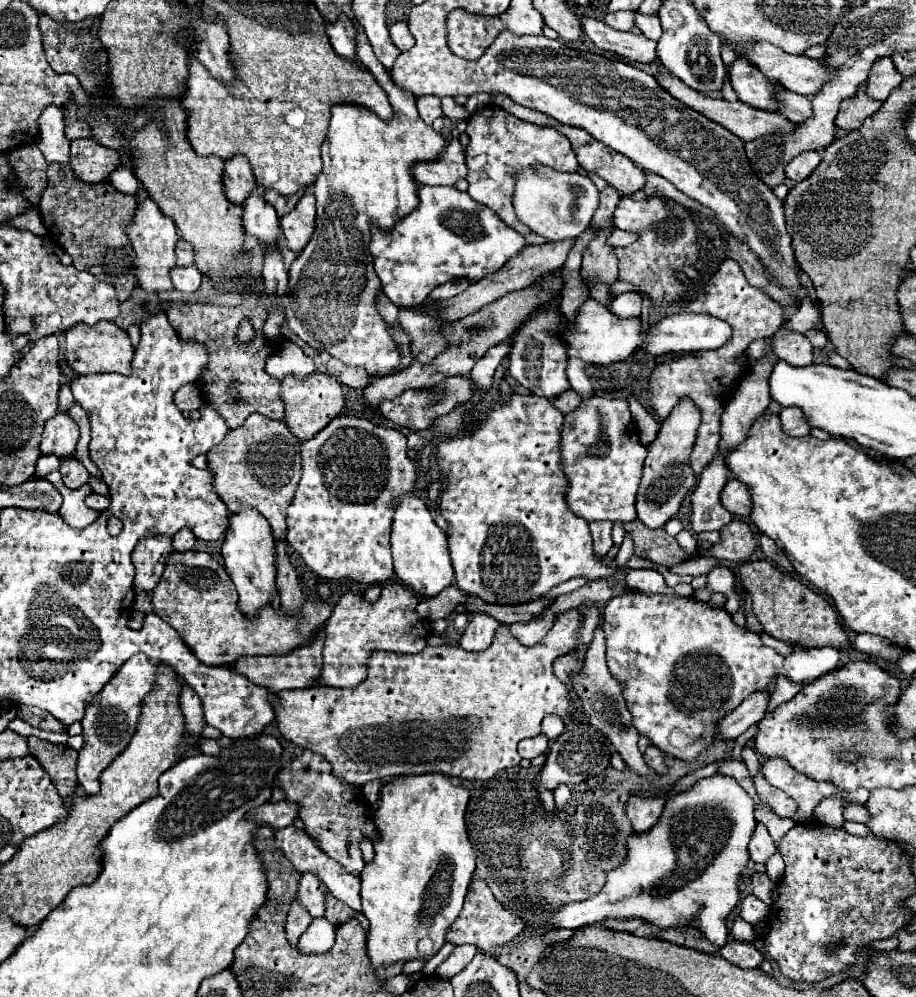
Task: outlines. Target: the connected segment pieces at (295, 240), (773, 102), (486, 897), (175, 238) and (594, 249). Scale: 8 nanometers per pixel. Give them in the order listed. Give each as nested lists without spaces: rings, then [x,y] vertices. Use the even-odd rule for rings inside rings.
[[[307,190],[303,198],[297,202],[295,210],[281,218],[281,230],[285,242],[295,254],[299,254],[311,240],[315,230],[315,214],[317,214],[315,196],[311,190]]]
[[[735,60],[729,70],[731,76],[731,86],[737,92],[739,100],[767,112],[779,112],[781,102],[777,100],[777,90],[779,84],[771,84],[759,68],[751,68],[747,60]]]
[[[473,880],[465,896],[465,906],[461,910],[461,916],[455,920],[451,932],[446,934],[445,939],[454,945],[471,944],[481,952],[491,952],[497,946],[507,944],[521,930],[523,930],[523,922],[493,898],[489,886],[483,880]]]
[[[147,198],[143,204],[139,204],[135,222],[127,228],[127,236],[137,254],[135,266],[137,266],[139,286],[145,292],[155,292],[155,294],[173,290],[169,272],[175,268],[175,246],[179,242],[179,234],[177,234],[173,220],[167,218],[151,198]]]
[[[611,228],[601,230],[595,240],[587,246],[581,264],[581,276],[589,282],[589,294],[599,304],[611,306],[613,294],[611,284],[617,280],[617,260],[611,246],[605,244],[605,238],[611,234]]]

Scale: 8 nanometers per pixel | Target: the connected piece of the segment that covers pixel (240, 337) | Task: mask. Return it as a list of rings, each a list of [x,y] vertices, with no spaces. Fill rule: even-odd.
[[[241,320],[239,332],[237,332],[237,336],[235,336],[235,342],[237,342],[237,344],[249,344],[251,338],[255,338],[255,330],[253,330],[251,320]]]

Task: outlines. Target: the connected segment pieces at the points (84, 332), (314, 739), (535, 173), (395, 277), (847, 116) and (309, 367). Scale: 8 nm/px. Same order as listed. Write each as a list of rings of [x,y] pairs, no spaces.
[[[101,320],[95,326],[75,324],[75,328],[67,330],[65,334],[65,350],[63,356],[67,364],[79,374],[99,374],[99,372],[117,372],[123,376],[131,374],[131,360],[133,360],[133,346],[125,330],[121,330],[115,322]]]
[[[571,608],[555,616],[551,630],[535,646],[523,646],[511,634],[509,626],[501,624],[495,630],[493,644],[483,652],[467,652],[459,644],[427,646],[419,654],[373,652],[367,664],[367,678],[355,688],[311,686],[303,690],[285,690],[271,694],[271,706],[283,738],[321,754],[333,764],[333,774],[353,786],[363,786],[377,776],[387,780],[427,772],[441,772],[465,780],[487,780],[503,768],[519,766],[521,758],[517,756],[517,744],[523,738],[539,736],[541,720],[545,716],[555,714],[585,722],[585,716],[575,708],[567,686],[563,686],[551,670],[557,656],[577,648],[581,626],[583,614],[579,608]]]
[[[547,166],[523,170],[517,176],[513,198],[517,218],[527,224],[535,234],[545,236],[547,240],[577,238],[589,226],[593,214],[599,208],[599,190],[587,176],[581,176],[577,172],[561,174]]]
[[[419,186],[417,194],[419,206],[391,232],[373,228],[369,244],[383,292],[395,306],[419,306],[435,286],[455,278],[481,280],[523,250],[523,236],[505,226],[493,210],[471,200],[467,192],[453,186]]]
[[[861,86],[855,96],[851,96],[851,98],[847,98],[847,100],[841,102],[839,114],[835,118],[835,124],[839,128],[847,130],[847,132],[859,130],[861,124],[863,124],[863,120],[869,118],[869,116],[873,116],[881,108],[881,104],[883,102],[869,98],[865,94],[865,86]]]
[[[283,342],[269,358],[267,358],[267,364],[265,364],[265,372],[269,376],[275,376],[275,378],[283,378],[285,374],[293,374],[293,376],[307,376],[307,374],[313,374],[315,372],[315,364],[313,360],[303,354],[303,350],[293,344],[293,342]]]

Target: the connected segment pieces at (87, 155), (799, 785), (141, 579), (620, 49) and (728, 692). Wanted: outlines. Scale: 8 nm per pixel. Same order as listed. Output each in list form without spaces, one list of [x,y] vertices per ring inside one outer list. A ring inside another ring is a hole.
[[[91,138],[71,142],[69,166],[75,172],[75,178],[83,182],[105,182],[107,176],[117,168],[117,164],[117,152],[97,144]]]
[[[767,758],[761,764],[761,772],[771,786],[781,788],[799,804],[797,810],[799,824],[807,824],[811,820],[813,810],[819,806],[823,798],[841,794],[841,790],[835,788],[833,784],[811,780],[809,776],[803,776],[803,772],[795,772],[783,758]]]
[[[145,536],[133,550],[133,564],[135,564],[135,586],[143,592],[151,592],[159,582],[165,558],[171,552],[171,538],[169,536]]]
[[[581,18],[585,34],[593,40],[595,46],[615,52],[619,56],[631,58],[639,64],[651,64],[657,60],[657,42],[645,36],[637,36],[633,32],[619,32],[607,26],[597,18]]]
[[[629,592],[625,596],[615,596],[611,598],[611,602],[605,606],[603,610],[603,632],[605,632],[605,642],[607,642],[607,666],[609,666],[609,672],[611,676],[623,686],[623,698],[627,702],[627,708],[633,716],[633,726],[639,730],[641,736],[649,738],[651,746],[659,748],[661,752],[677,758],[677,760],[683,760],[683,762],[695,762],[699,758],[699,754],[703,754],[715,740],[715,734],[717,734],[717,726],[719,726],[719,720],[723,720],[723,716],[731,714],[749,694],[753,694],[755,690],[761,690],[761,688],[769,688],[773,678],[783,674],[799,684],[809,684],[811,680],[823,676],[825,672],[829,670],[835,670],[837,668],[837,662],[841,658],[841,652],[831,648],[831,646],[825,646],[825,648],[811,648],[811,650],[805,650],[805,648],[799,648],[797,652],[793,652],[791,656],[781,656],[777,654],[775,650],[767,648],[763,642],[761,642],[761,636],[747,630],[747,628],[739,628],[733,620],[731,620],[731,614],[725,612],[723,608],[711,608],[707,602],[699,602],[699,600],[693,600],[693,598],[679,598],[679,596],[667,596],[667,594],[643,594],[643,592]]]

